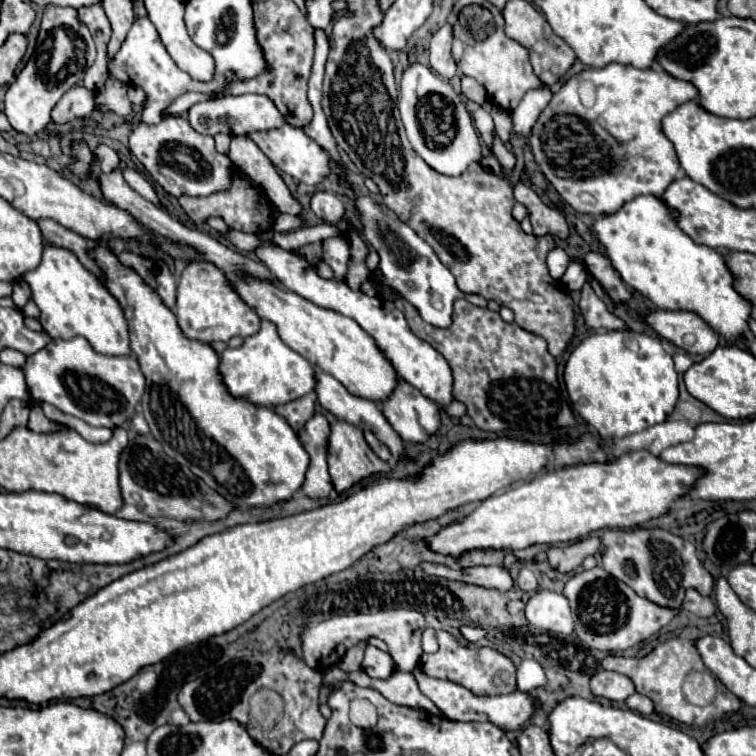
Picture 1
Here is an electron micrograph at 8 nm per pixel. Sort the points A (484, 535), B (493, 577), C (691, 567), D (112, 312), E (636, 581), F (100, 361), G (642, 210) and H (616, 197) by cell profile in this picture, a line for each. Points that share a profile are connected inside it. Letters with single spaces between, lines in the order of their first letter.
A
B
C E
D
F
G
H

